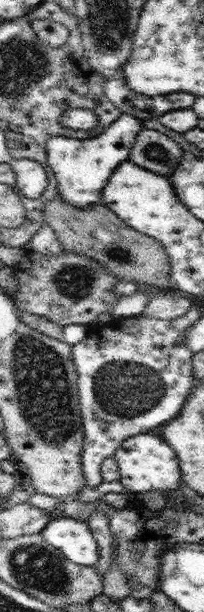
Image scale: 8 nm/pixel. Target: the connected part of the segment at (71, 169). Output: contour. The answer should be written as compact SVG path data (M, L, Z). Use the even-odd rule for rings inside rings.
M123 113L111 123L107 130L92 139L75 139L65 135L55 135L46 144L46 157L57 180L58 195L73 206L91 206L101 203L103 188L113 170L129 160L131 147L136 136L145 126L139 118Z

